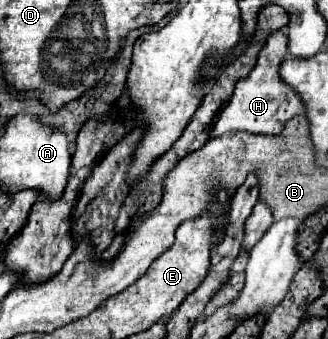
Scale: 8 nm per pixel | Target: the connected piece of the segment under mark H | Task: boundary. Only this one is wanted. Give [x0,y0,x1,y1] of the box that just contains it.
[211,30,305,138]

